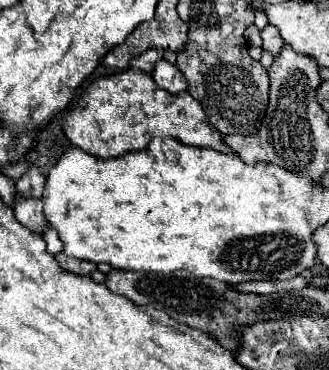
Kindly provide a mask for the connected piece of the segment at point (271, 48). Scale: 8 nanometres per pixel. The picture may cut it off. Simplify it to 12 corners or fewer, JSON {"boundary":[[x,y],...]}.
{"boundary":[[264,27],[262,49],[274,57],[280,53],[284,41],[274,27]]}

